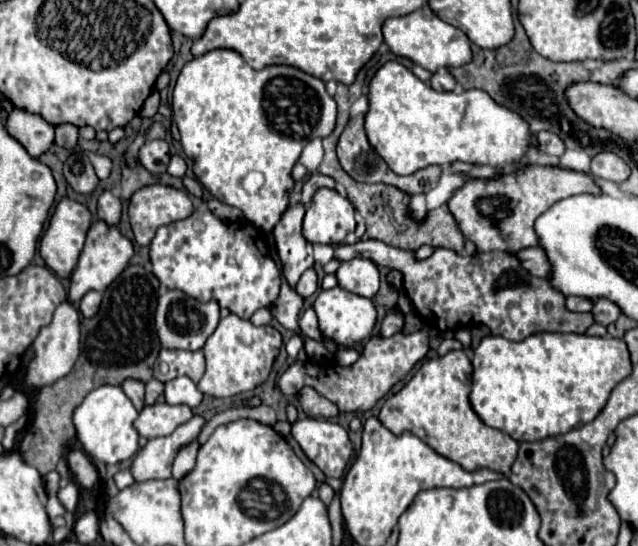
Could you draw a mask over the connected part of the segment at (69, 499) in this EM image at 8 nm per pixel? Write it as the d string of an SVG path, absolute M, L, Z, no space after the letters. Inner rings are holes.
M70 481L64 489L60 489L60 491L58 491L58 497L60 497L60 501L64 503L64 507L66 507L68 511L74 511L74 509L76 509L78 493L80 493L80 489L78 489L76 481Z

